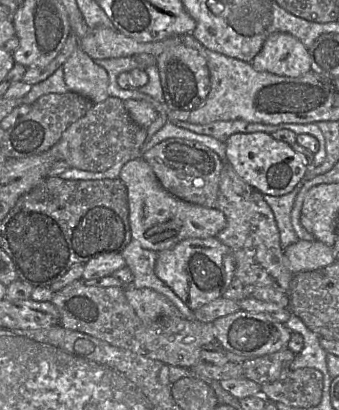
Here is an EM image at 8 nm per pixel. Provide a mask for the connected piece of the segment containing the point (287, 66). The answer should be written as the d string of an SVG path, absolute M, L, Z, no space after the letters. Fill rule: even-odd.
M283 32L270 35L251 64L258 72L278 76L299 77L311 71L308 48Z

